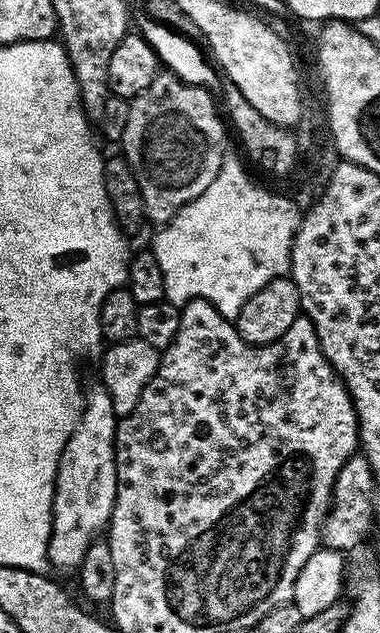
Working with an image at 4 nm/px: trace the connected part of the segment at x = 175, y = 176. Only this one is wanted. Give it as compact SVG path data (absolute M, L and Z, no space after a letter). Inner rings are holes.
M160 71L158 75L153 79L153 83L149 83L149 87L145 87L145 91L141 91L137 94L137 96L130 98L131 106L129 107L129 123L125 123L125 135L123 136L122 142L121 142L121 153L122 156L126 157L127 162L133 167L133 175L137 175L137 183L141 183L141 195L145 195L145 211L147 212L146 220L148 222L151 221L159 221L158 223L166 223L174 219L174 217L177 215L177 211L181 211L181 207L185 207L189 204L190 201L193 199L197 199L197 195L201 195L205 191L205 187L209 187L209 183L213 183L213 179L217 179L217 171L221 171L221 163L223 162L224 156L225 156L225 150L223 150L223 144L226 143L227 137L225 134L223 134L223 123L225 125L224 118L221 116L220 110L215 110L215 103L217 107L217 101L215 98L215 101L210 92L208 90L203 89L200 85L190 85L189 82L185 82L178 77L177 74L172 73L170 71Z

